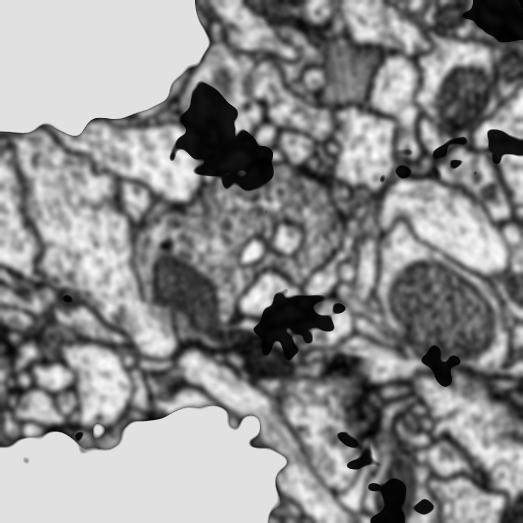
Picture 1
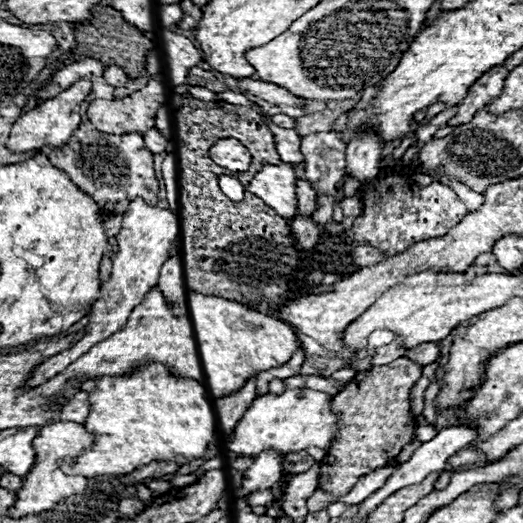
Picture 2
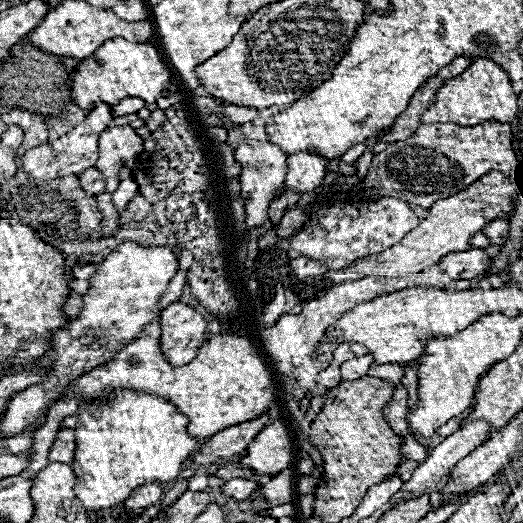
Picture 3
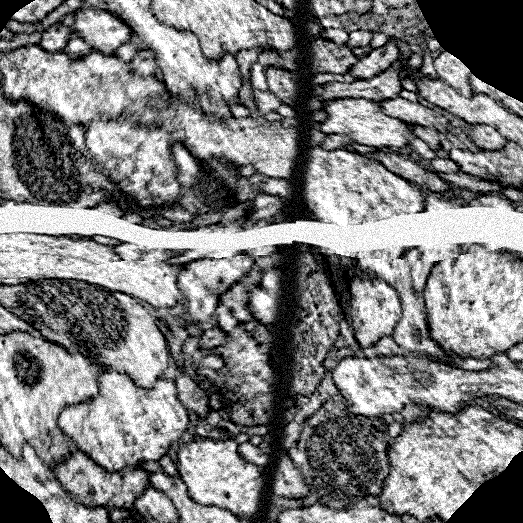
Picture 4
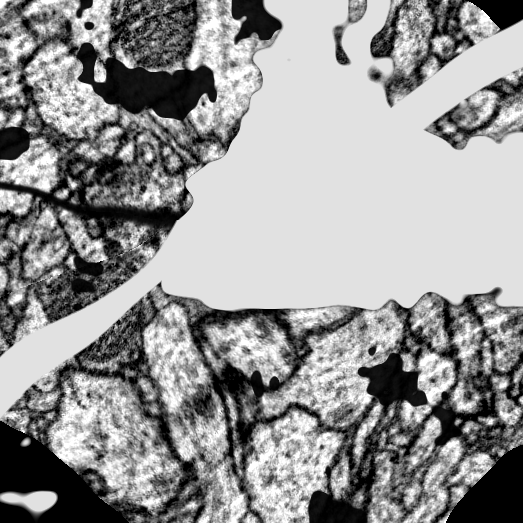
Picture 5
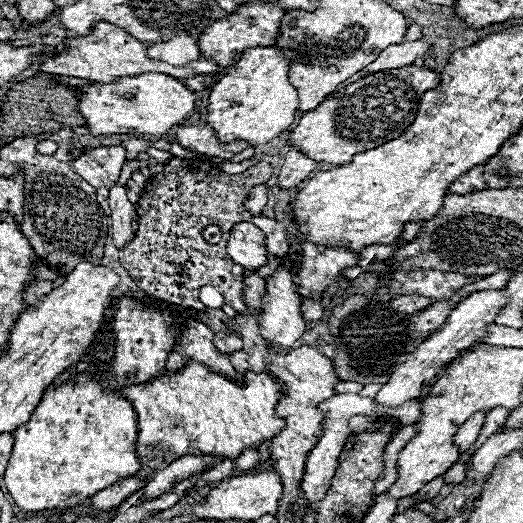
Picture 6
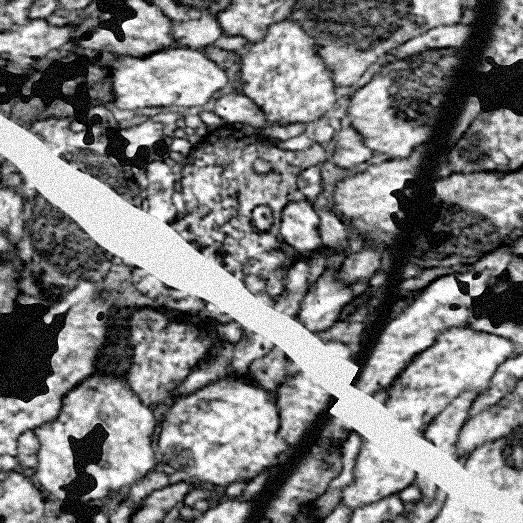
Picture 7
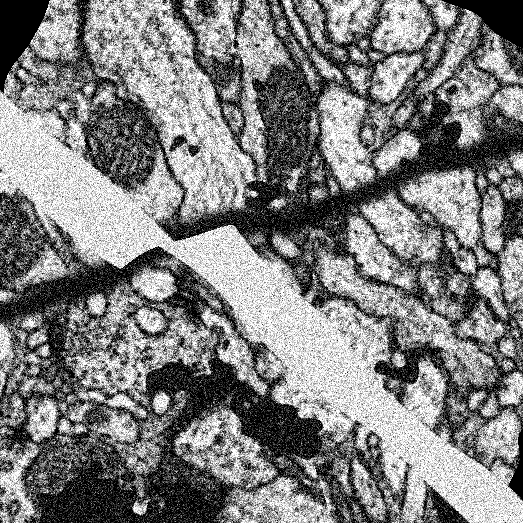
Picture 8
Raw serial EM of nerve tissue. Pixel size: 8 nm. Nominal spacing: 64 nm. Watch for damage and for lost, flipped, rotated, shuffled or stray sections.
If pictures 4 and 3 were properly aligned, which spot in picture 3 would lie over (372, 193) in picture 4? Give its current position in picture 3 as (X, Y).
(222, 398)

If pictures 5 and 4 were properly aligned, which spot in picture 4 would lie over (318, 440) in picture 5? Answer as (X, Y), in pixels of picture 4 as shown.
(458, 272)

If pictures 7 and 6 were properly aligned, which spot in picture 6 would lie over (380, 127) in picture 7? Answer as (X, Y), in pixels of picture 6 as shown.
(329, 141)

